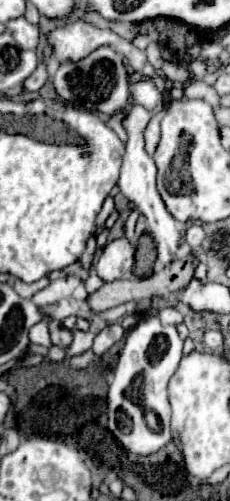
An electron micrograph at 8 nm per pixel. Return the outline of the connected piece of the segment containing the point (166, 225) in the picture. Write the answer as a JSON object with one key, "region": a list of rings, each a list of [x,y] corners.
{"region":[[[132,106],[128,116],[122,120],[122,126],[128,132],[128,142],[126,142],[126,154],[124,154],[124,162],[122,162],[122,170],[120,170],[118,188],[144,214],[146,232],[152,236],[152,240],[156,244],[158,260],[162,264],[170,264],[174,258],[178,258],[178,234],[180,232],[176,228],[176,220],[170,216],[170,212],[166,210],[166,204],[162,202],[162,198],[156,190],[156,164],[154,164],[152,156],[148,156],[144,150],[144,130],[146,130],[146,124],[150,118],[152,118],[152,114],[146,108]]]}

